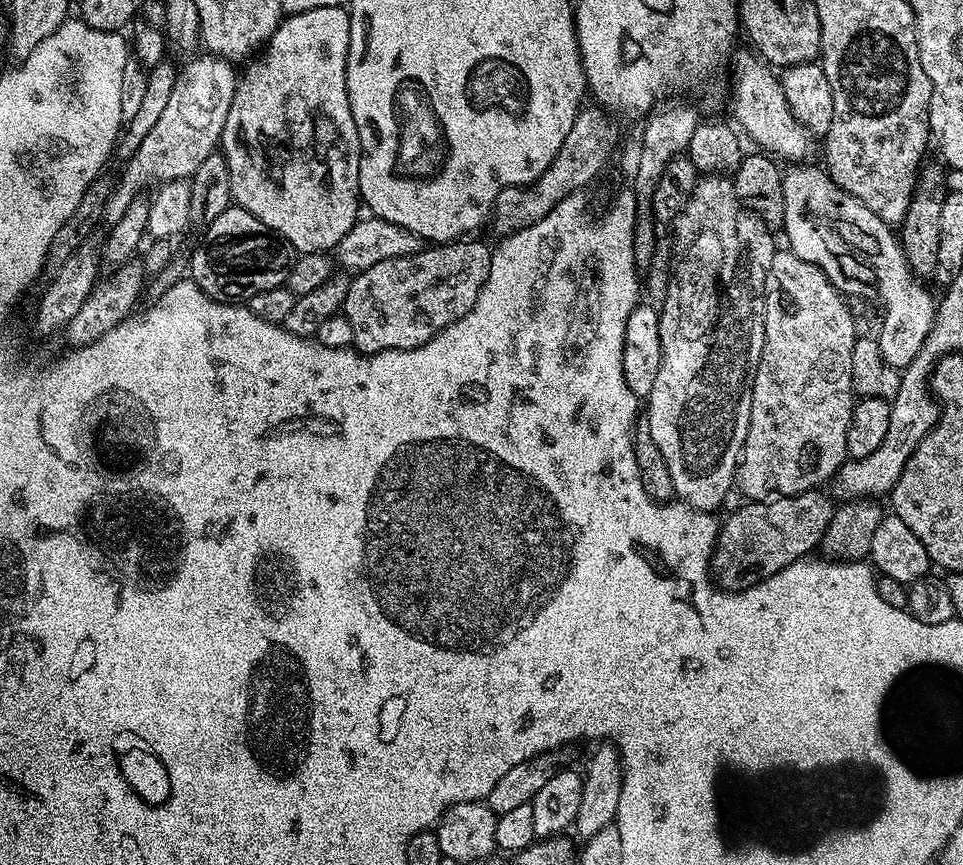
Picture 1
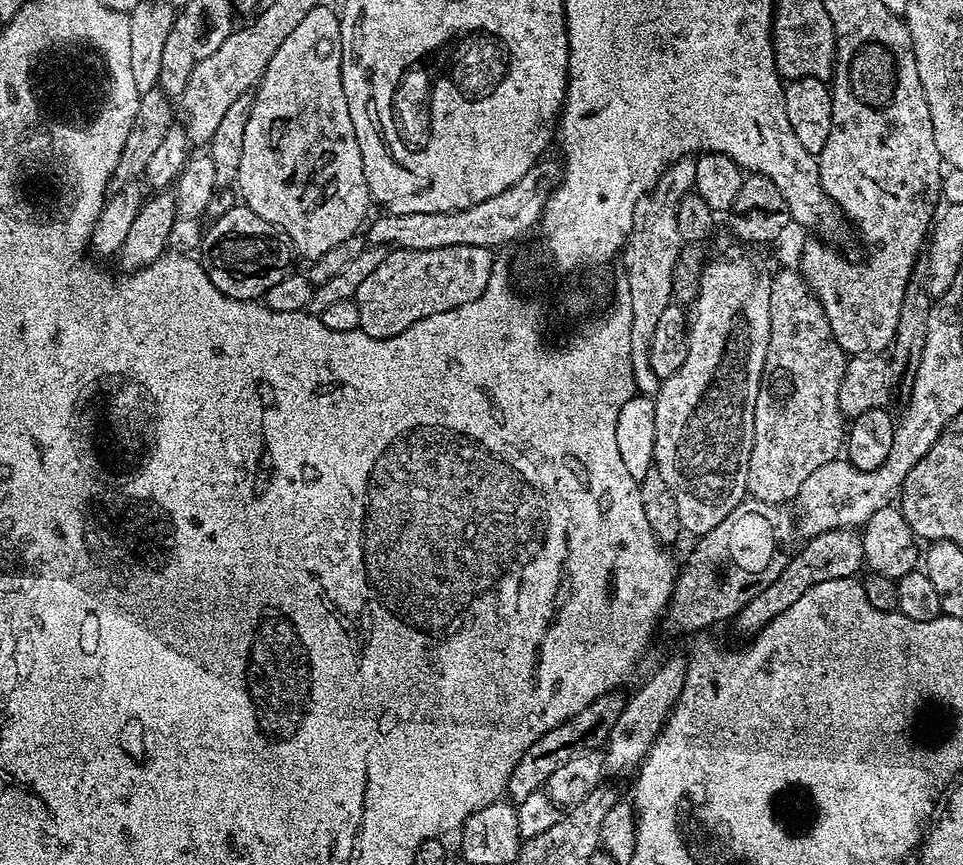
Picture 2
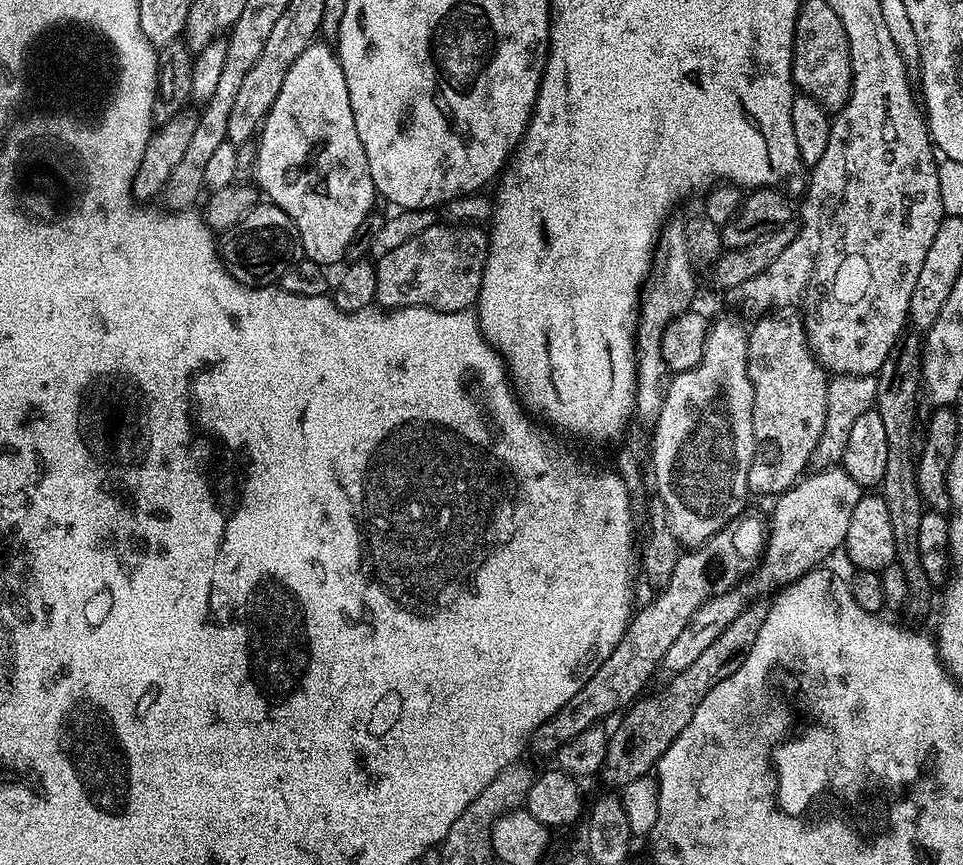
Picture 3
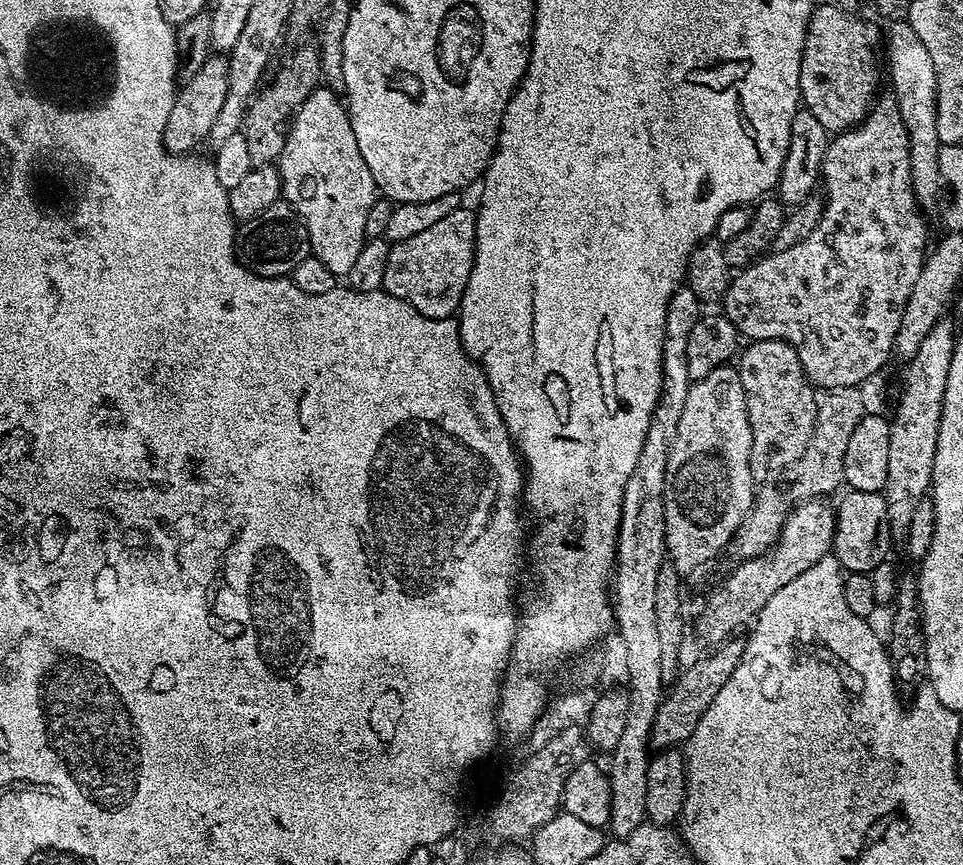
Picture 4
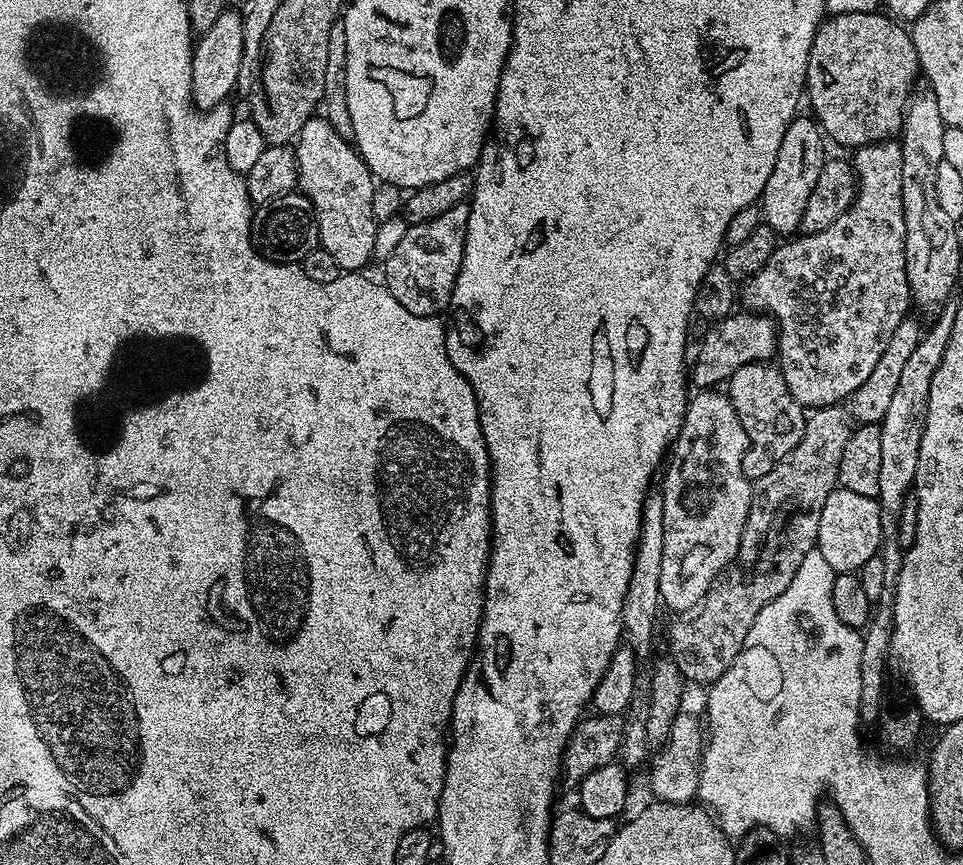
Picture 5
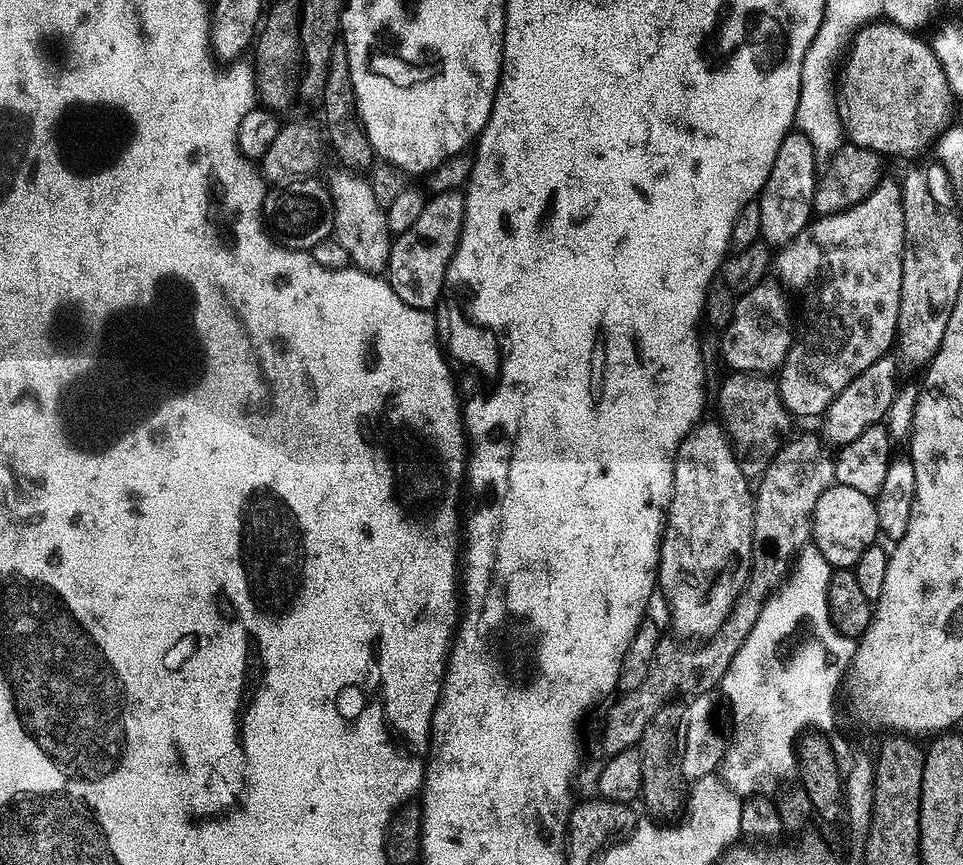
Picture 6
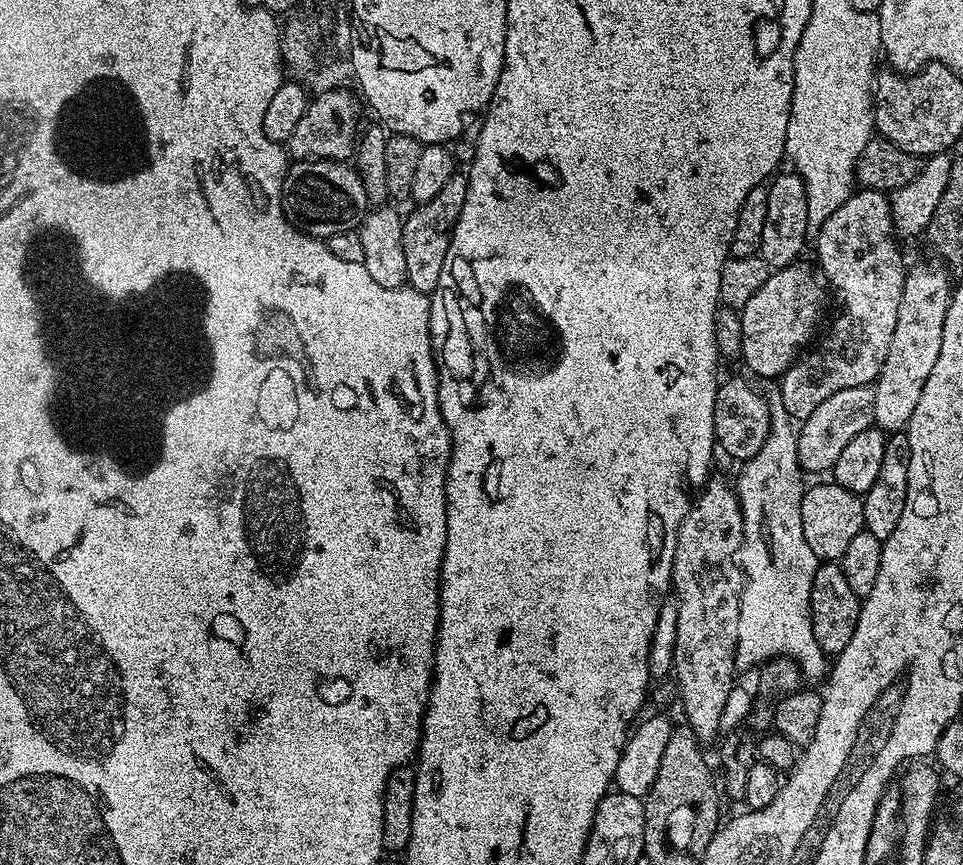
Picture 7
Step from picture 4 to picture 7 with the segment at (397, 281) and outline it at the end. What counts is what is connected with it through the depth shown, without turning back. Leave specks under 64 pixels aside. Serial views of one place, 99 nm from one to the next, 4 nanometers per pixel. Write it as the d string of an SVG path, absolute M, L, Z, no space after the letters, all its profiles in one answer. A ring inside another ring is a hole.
M457 174L430 198L430 202L416 204L409 216L405 215L400 229L402 254L404 255L404 275L407 287L425 294L435 292L442 266L446 262L446 250L450 250L452 231L462 214L462 202L466 202L468 189L467 175Z

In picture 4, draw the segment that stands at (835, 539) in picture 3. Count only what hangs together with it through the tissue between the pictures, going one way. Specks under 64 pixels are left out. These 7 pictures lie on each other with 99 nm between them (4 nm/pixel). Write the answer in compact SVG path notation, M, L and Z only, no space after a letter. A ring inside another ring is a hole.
M817 498L808 500L788 513L780 536L771 548L763 555L756 554L745 564L740 564L724 580L724 585L709 598L696 620L696 632L705 640L708 646L719 646L733 635L735 628L743 626L747 620L752 620L770 601L780 595L786 582L794 582L798 574L810 570L814 562L818 562L832 552L832 539L836 529L836 514L833 505Z

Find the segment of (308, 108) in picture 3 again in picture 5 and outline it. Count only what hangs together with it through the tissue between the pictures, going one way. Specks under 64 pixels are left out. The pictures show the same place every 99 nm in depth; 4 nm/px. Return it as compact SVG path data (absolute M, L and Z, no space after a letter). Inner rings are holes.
M311 118L306 122L295 141L294 151L299 191L312 201L316 211L316 221L320 231L319 247L326 249L345 273L359 273L372 260L378 223L370 210L370 198L374 198L376 189L371 170L364 164L364 159L360 157L355 147L344 140L342 134L338 134L338 130L334 130L334 126L330 126L330 122L323 118Z

